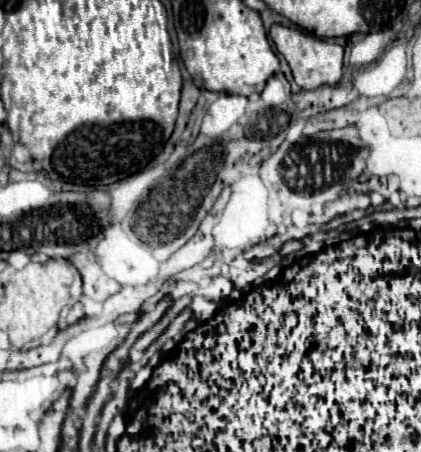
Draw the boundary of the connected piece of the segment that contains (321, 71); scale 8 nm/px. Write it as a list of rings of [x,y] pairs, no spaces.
[[[274,24],[270,28],[270,39],[276,44],[278,52],[286,58],[294,80],[300,88],[304,90],[314,90],[318,86],[336,86],[342,78],[342,58],[344,58],[344,48],[336,42],[326,42],[322,38],[316,38],[308,32],[296,30],[296,28],[288,28],[288,26],[280,26]]]

